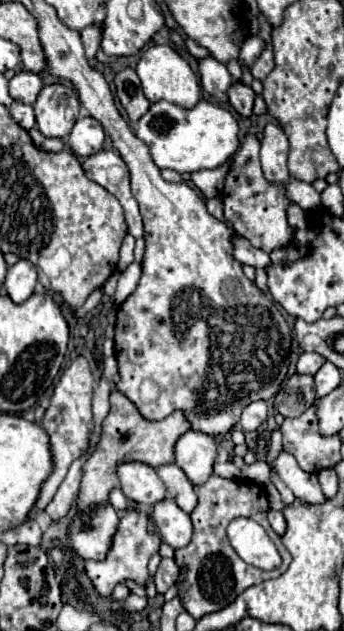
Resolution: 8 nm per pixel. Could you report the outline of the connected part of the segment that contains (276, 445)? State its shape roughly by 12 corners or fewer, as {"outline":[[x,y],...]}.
{"outline":[[276,430],[268,440],[266,462],[272,460],[282,450],[282,436]]}

